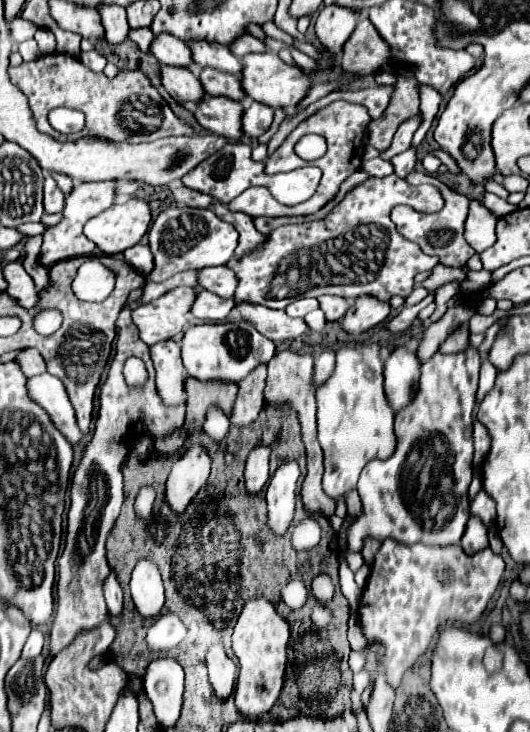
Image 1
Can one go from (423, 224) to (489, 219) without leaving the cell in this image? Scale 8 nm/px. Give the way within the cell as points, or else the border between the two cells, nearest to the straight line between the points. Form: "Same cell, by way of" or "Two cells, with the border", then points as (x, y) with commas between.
Two cells, with the border (469, 200), (469, 213), (467, 214), (467, 219), (465, 222), (464, 237), (466, 238), (468, 245), (470, 245), (470, 247), (474, 249), (475, 253)

